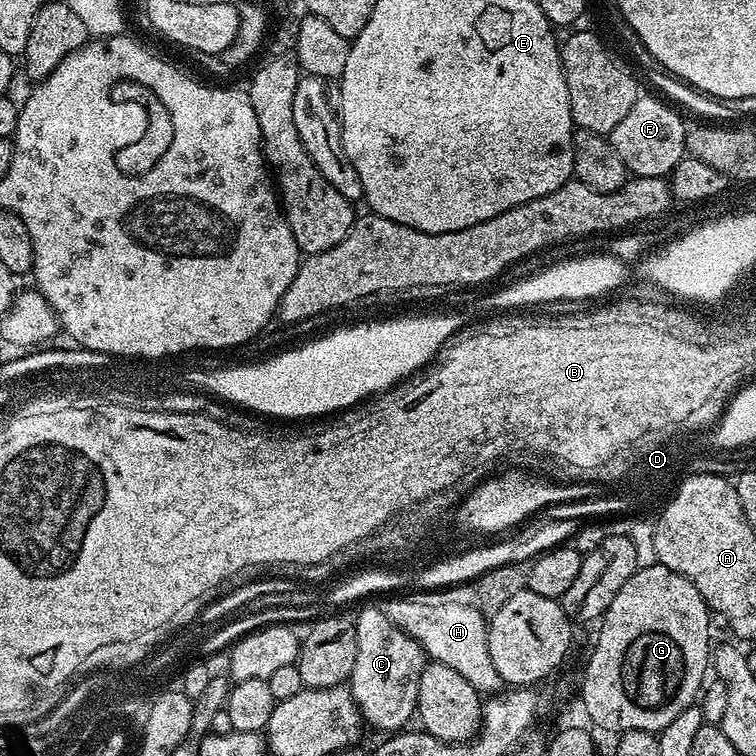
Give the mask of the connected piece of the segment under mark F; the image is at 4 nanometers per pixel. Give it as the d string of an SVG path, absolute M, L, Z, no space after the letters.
M641 95L634 106L630 106L626 118L622 118L622 122L618 122L610 134L613 149L632 176L667 177L686 156L684 142L687 131L684 120L671 103L660 100Z

